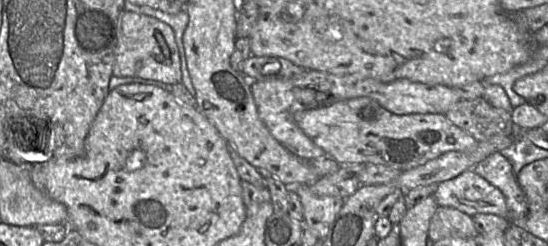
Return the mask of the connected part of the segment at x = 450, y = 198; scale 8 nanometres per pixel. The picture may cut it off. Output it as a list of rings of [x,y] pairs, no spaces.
[[[473,170],[437,184],[432,195],[439,206],[451,207],[471,217],[494,214],[511,218],[503,193]]]

